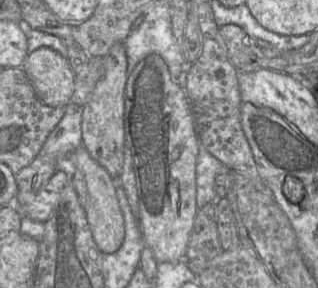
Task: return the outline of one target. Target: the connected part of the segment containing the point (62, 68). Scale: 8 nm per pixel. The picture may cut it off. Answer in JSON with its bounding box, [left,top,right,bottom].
[22,47,75,107]

